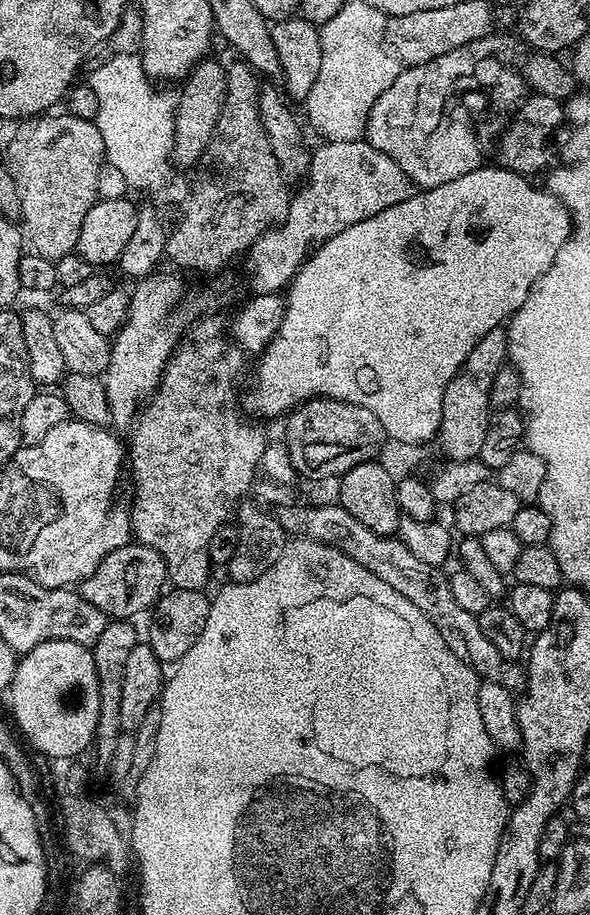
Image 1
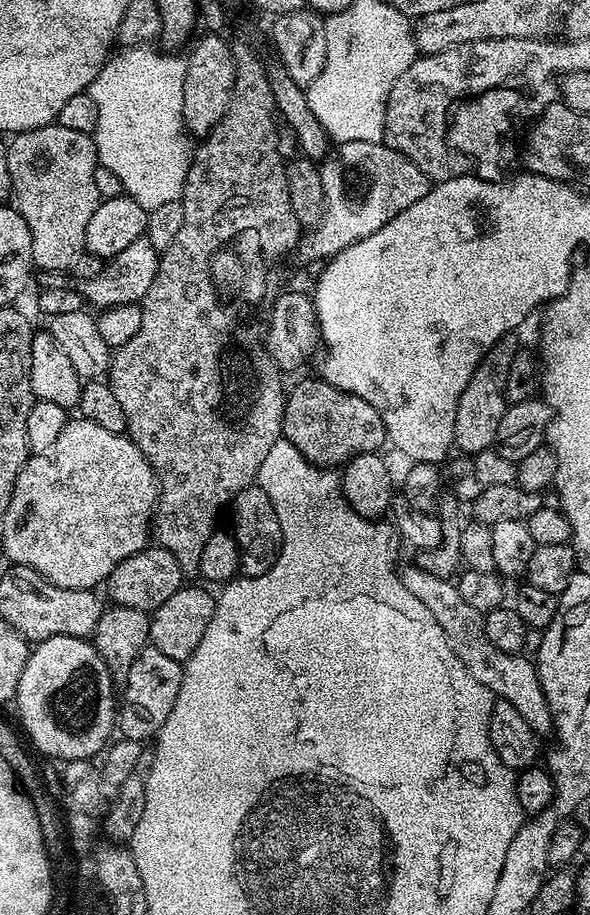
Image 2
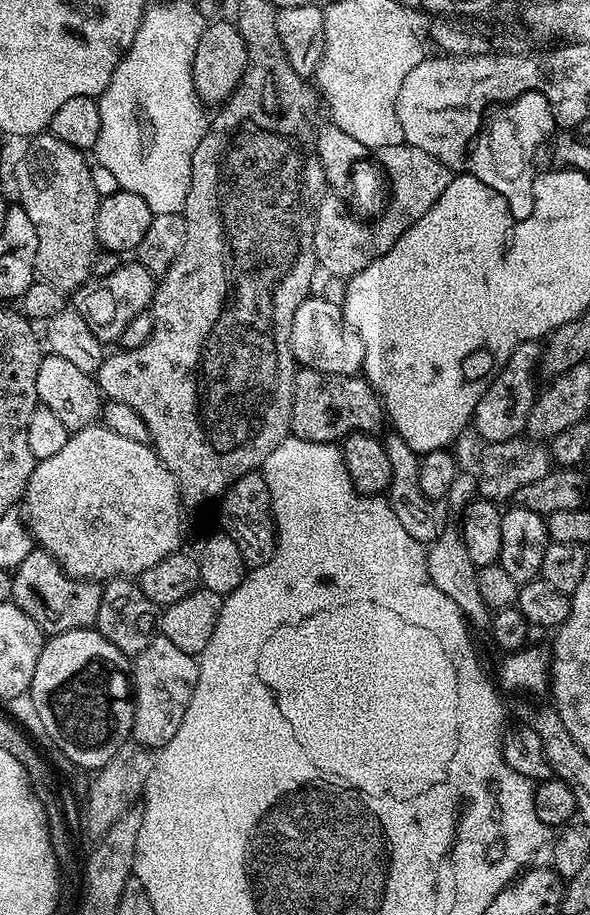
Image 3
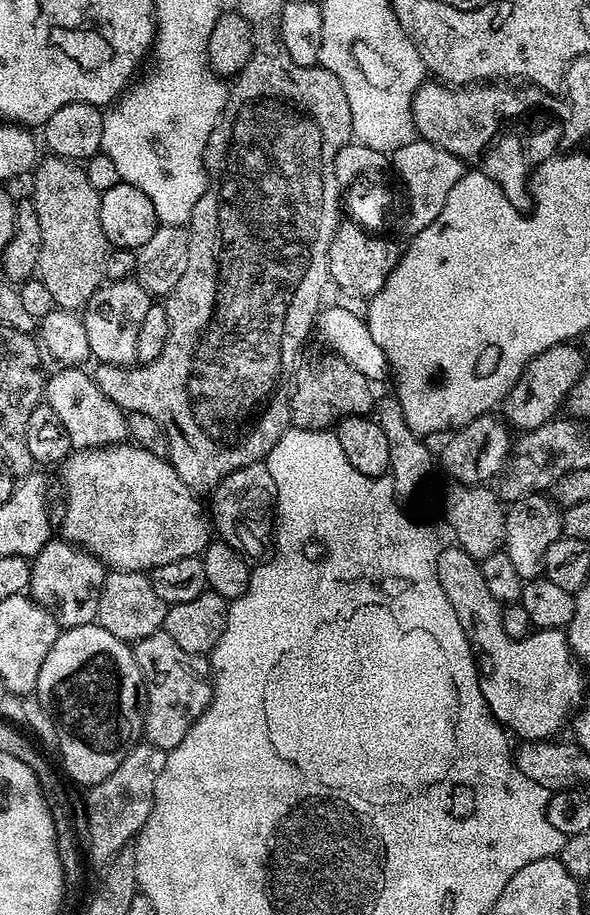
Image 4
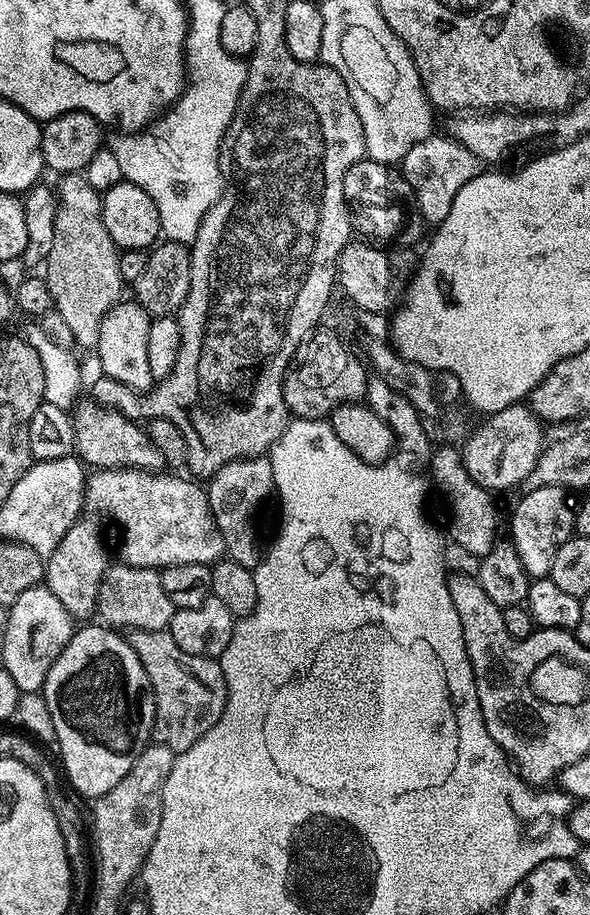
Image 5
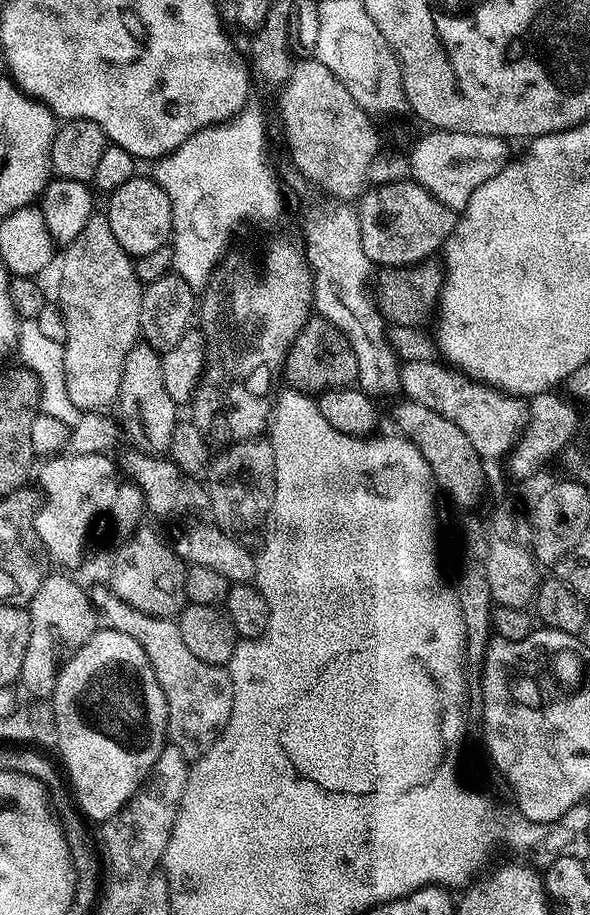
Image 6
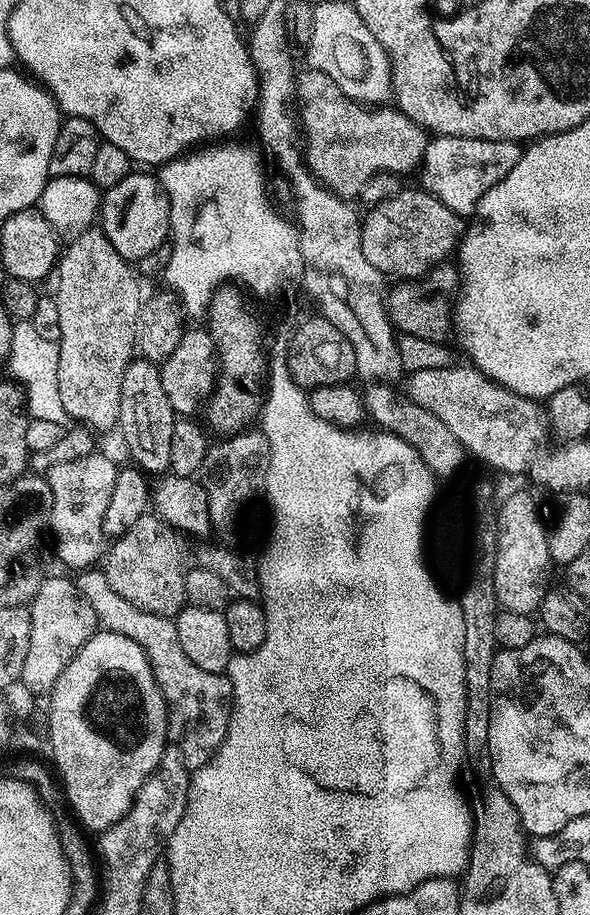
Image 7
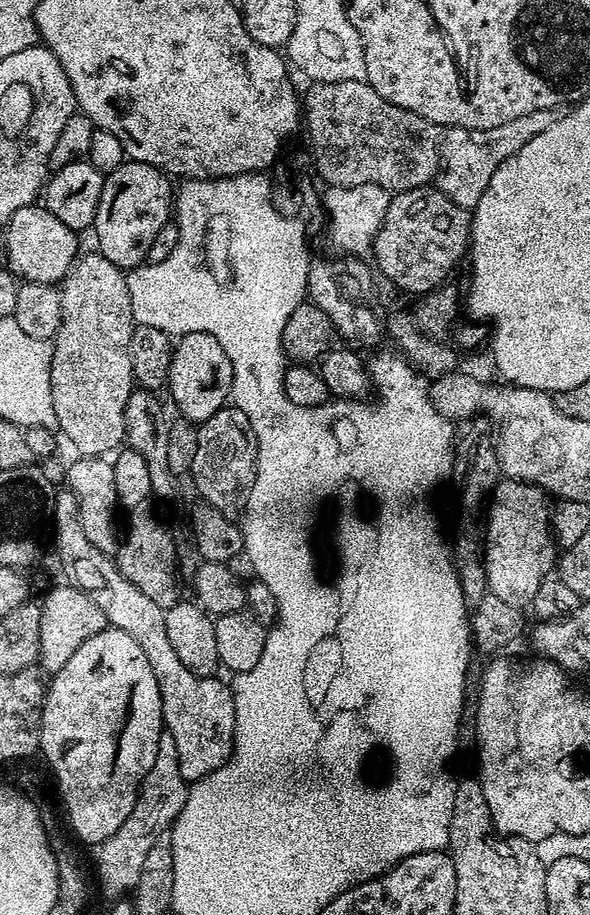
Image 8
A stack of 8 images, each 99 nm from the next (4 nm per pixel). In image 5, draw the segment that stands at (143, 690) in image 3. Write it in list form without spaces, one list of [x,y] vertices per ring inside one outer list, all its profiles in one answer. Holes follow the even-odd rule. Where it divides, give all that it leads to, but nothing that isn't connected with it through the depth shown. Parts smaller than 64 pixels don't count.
[[[134,628],[127,633],[126,639],[134,654],[138,654],[138,662],[142,662],[142,670],[146,670],[146,678],[150,678],[154,690],[156,717],[152,740],[166,746],[173,754],[190,750],[190,746],[194,746],[194,742],[198,742],[198,738],[222,718],[228,701],[228,687],[219,659],[186,654],[167,630]]]

